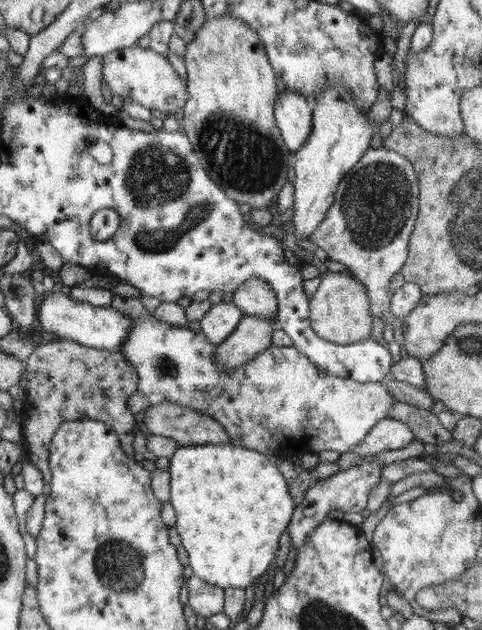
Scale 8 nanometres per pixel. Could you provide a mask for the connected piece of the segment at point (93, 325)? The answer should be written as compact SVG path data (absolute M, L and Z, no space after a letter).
M67 290L61 293L47 293L48 296L36 311L37 323L46 332L54 332L61 339L72 340L80 345L108 351L120 350L120 345L128 337L128 329L132 329L135 319L112 306L96 307L94 305L76 302L68 295Z

